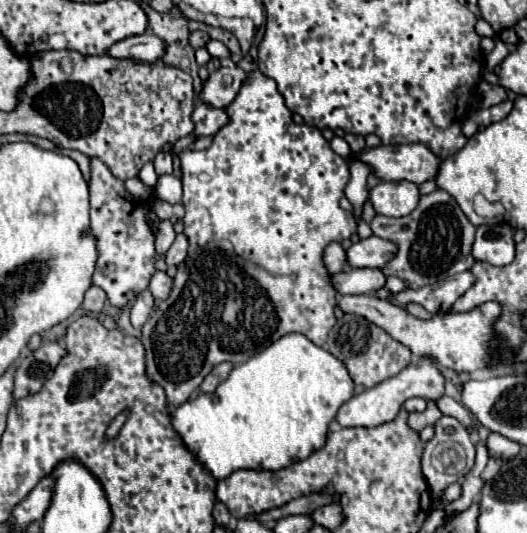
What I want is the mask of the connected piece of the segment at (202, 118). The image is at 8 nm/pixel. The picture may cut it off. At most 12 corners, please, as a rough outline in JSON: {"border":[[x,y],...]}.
{"border":[[198,104],[192,120],[198,136],[216,134],[230,122],[226,110]]}

